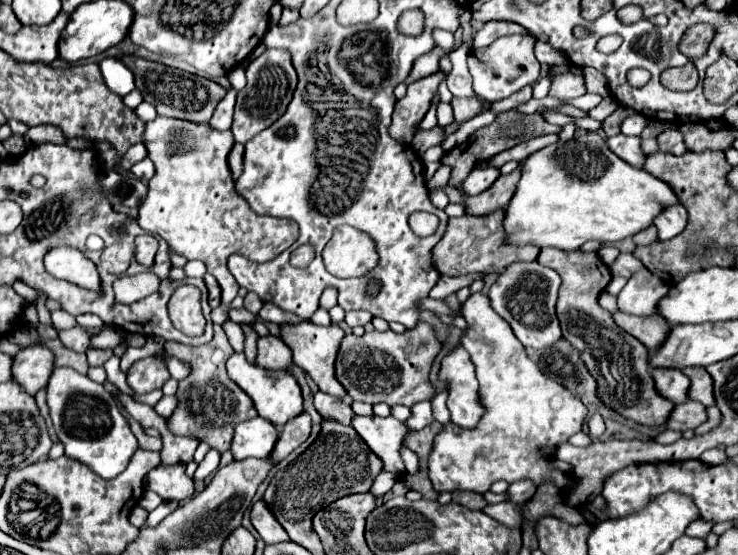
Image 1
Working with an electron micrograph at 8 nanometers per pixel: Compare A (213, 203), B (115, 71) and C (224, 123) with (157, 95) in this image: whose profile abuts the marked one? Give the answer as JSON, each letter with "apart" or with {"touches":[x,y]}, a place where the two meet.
{"A":{"touches":[182,119]},"B":{"touches":[130,69]},"C":{"touches":[216,106]}}

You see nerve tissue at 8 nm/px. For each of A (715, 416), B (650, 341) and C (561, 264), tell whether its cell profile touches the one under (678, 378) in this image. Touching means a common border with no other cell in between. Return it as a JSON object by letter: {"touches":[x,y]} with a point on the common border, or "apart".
{"A":"apart","B":"apart","C":{"touches":[657,391]}}

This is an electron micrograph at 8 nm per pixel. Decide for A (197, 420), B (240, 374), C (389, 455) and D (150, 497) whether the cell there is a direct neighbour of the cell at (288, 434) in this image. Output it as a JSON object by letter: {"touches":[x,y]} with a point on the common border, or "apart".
{"A":"apart","B":{"touches":[291,419]},"C":"apart","D":"apart"}

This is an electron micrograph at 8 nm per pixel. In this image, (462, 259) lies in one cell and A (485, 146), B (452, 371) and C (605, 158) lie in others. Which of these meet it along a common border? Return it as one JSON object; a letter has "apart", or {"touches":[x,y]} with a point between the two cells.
{"A":"apart","B":"apart","C":{"touches":[513,245]}}

